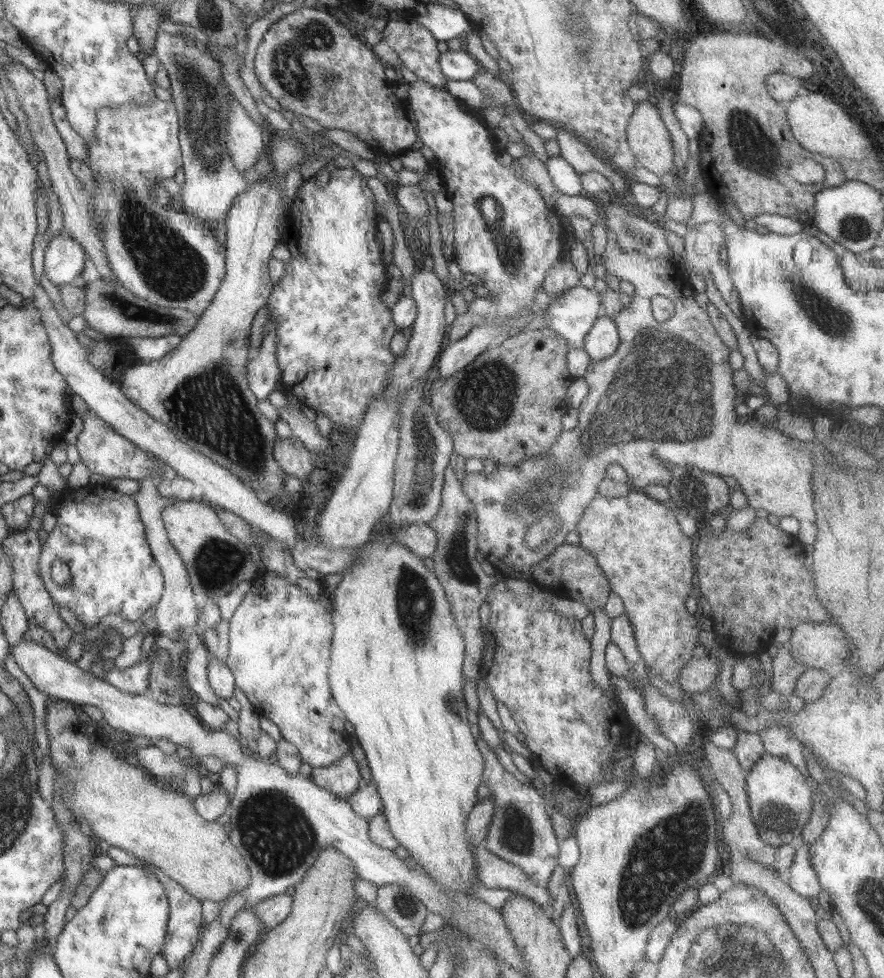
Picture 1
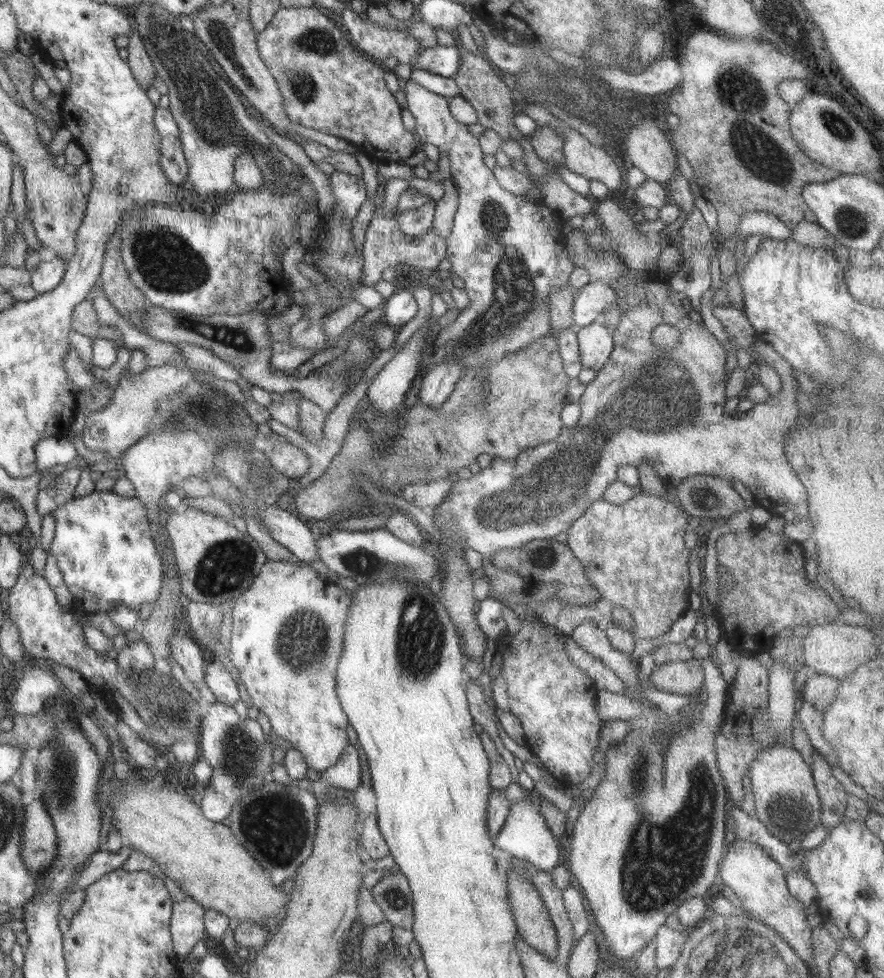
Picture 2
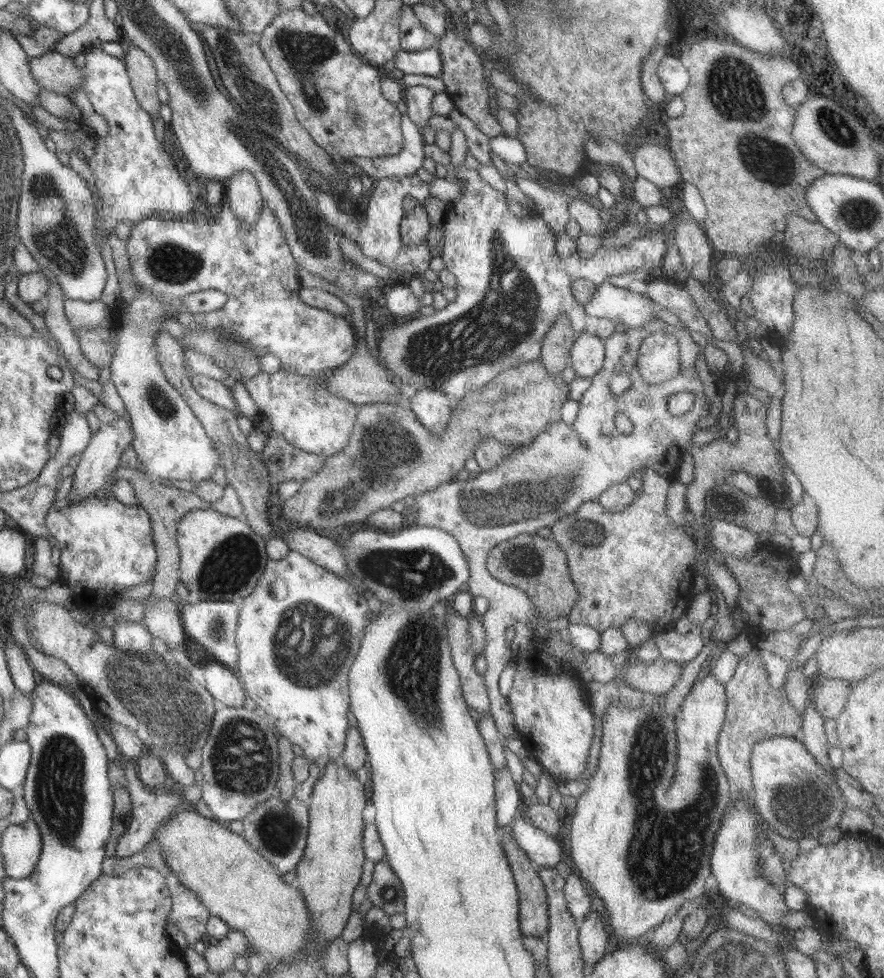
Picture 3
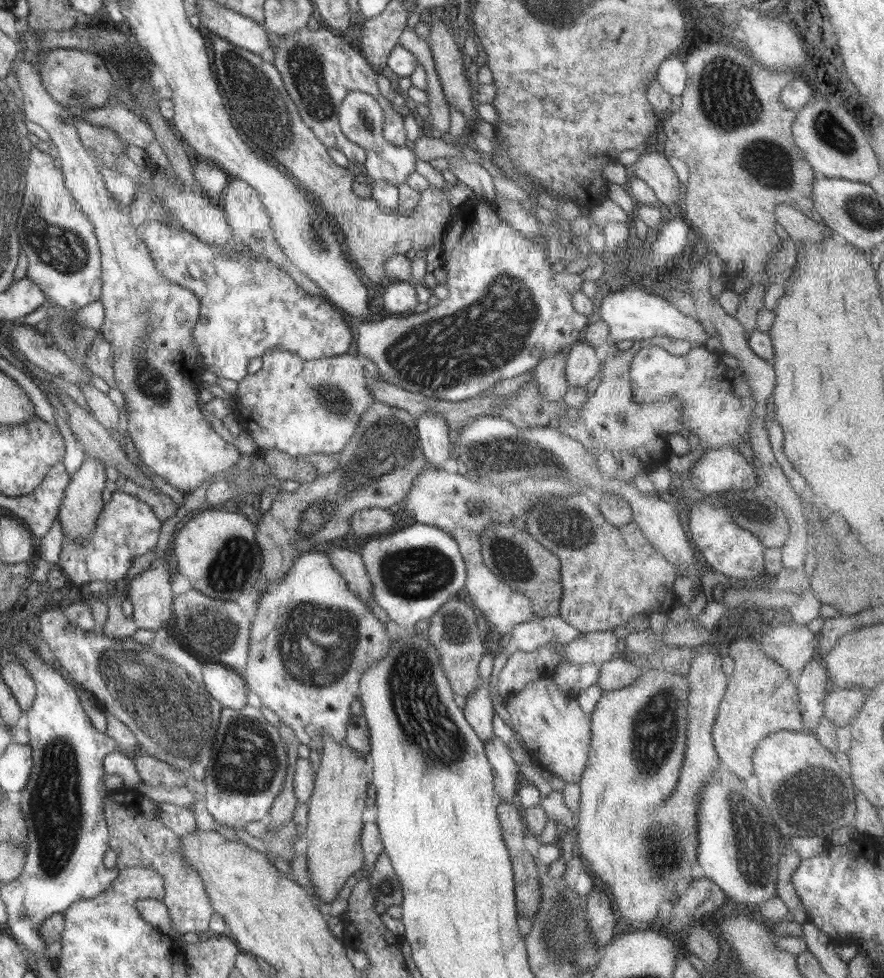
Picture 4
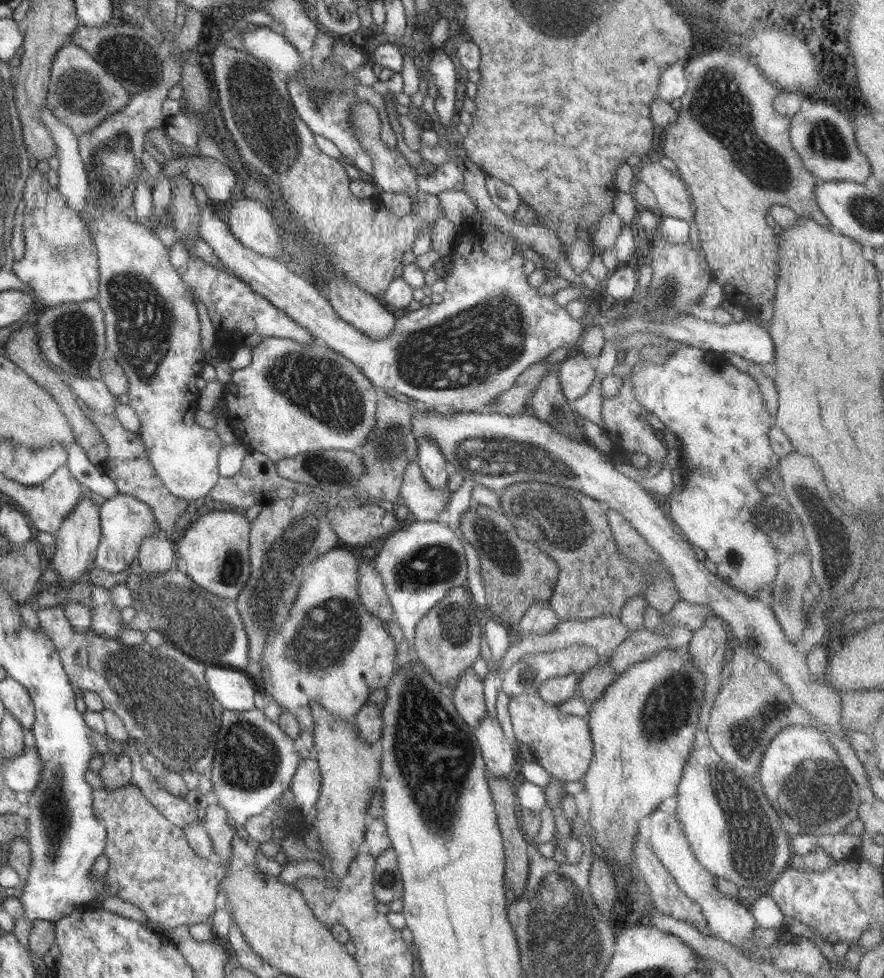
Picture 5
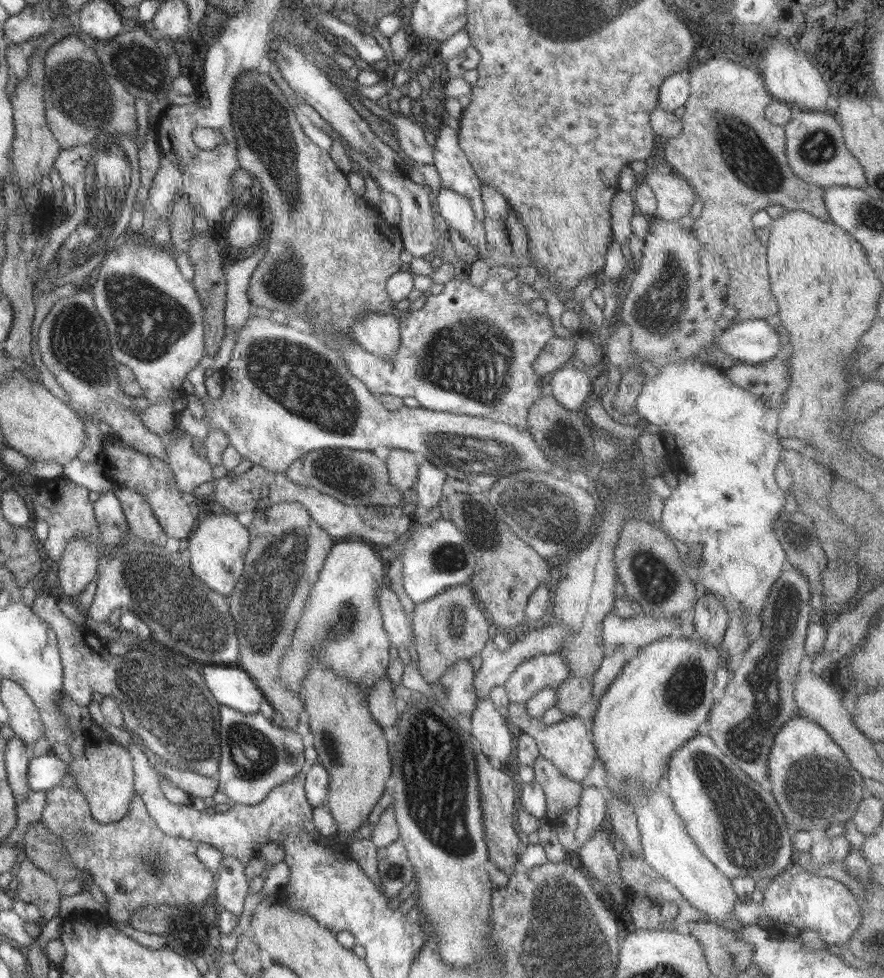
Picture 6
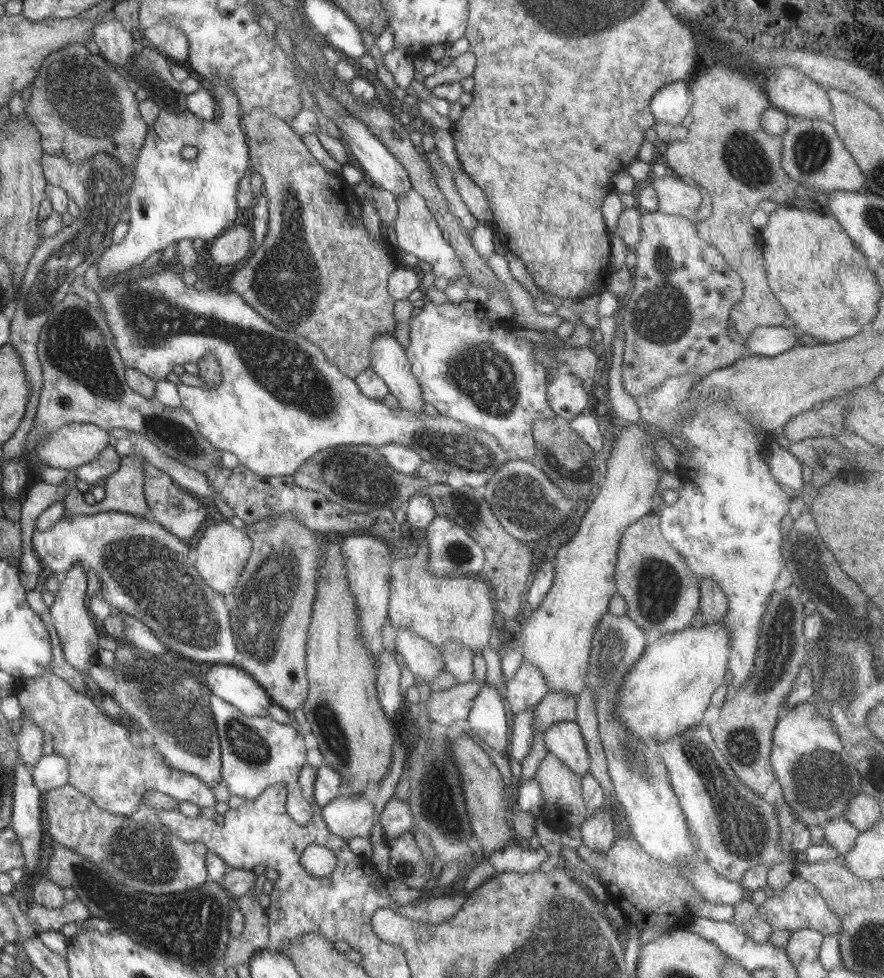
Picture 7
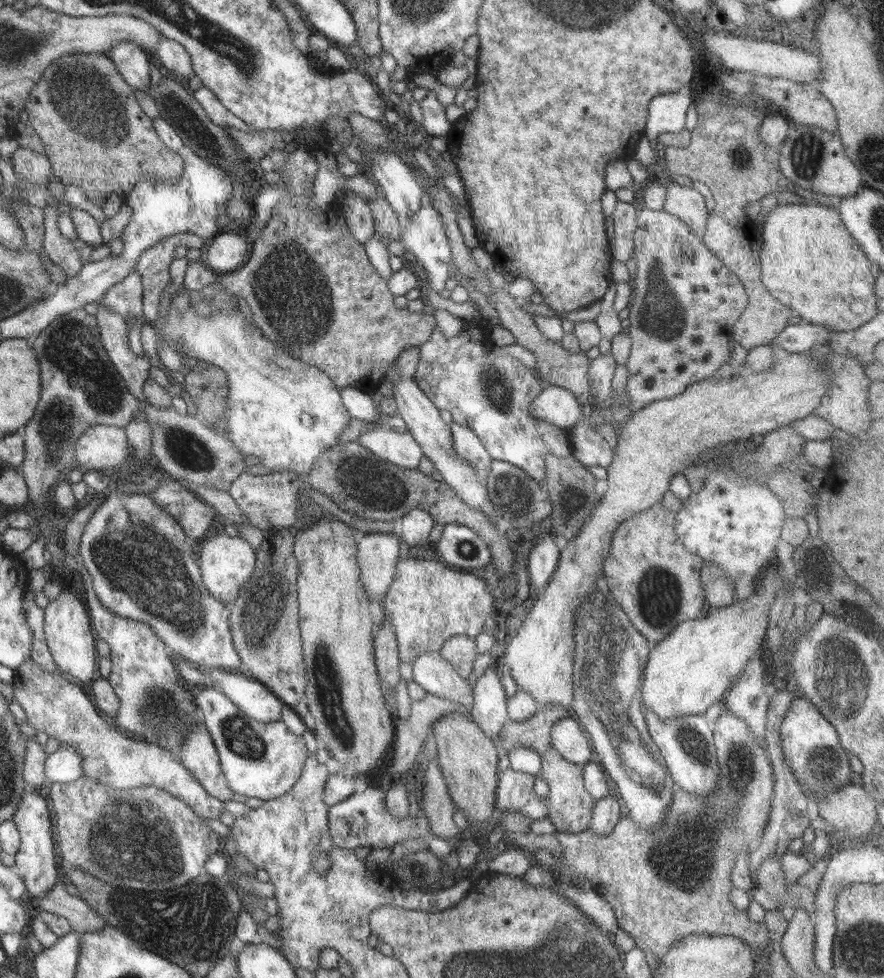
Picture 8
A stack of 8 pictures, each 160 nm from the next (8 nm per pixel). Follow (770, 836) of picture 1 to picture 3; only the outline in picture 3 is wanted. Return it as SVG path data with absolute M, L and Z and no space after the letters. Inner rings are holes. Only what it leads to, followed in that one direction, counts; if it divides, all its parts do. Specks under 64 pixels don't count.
M773 736L769 739L760 740L760 742L757 742L752 747L752 754L750 757L751 760L751 771L753 776L753 786L755 789L755 792L758 792L758 794L768 794L770 798L775 798L773 800L773 810L772 806L770 806L770 812L774 812L774 816L776 816L776 820L768 820L768 824L772 824L771 826L776 826L778 828L778 831L782 836L788 837L792 840L798 840L799 838L818 838L821 835L821 832L823 830L829 829L829 828L835 828L836 826L843 826L844 819L843 819L843 813L845 809L847 809L847 804L845 803L845 798L842 796L842 792L839 789L839 786L837 785L837 780L835 779L835 773L829 773L824 765L821 765L815 758L814 755L804 746L804 743L802 741L796 740L795 738L785 737L785 736Z

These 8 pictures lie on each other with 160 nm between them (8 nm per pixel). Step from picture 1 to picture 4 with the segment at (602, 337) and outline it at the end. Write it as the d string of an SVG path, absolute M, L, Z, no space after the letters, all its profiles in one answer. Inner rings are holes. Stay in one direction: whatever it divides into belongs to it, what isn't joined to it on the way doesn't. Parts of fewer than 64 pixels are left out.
M576 342L567 352L565 375L569 387L586 387L601 370L601 361L601 350L585 342Z

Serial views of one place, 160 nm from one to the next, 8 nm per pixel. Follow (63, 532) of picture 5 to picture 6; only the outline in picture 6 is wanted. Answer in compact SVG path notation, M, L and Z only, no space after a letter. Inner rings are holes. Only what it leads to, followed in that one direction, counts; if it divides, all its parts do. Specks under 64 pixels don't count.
M74 539L67 545L63 558L57 562L59 586L66 599L76 599L80 592L85 590L86 585L97 578L98 566L101 562L98 546L88 539Z

